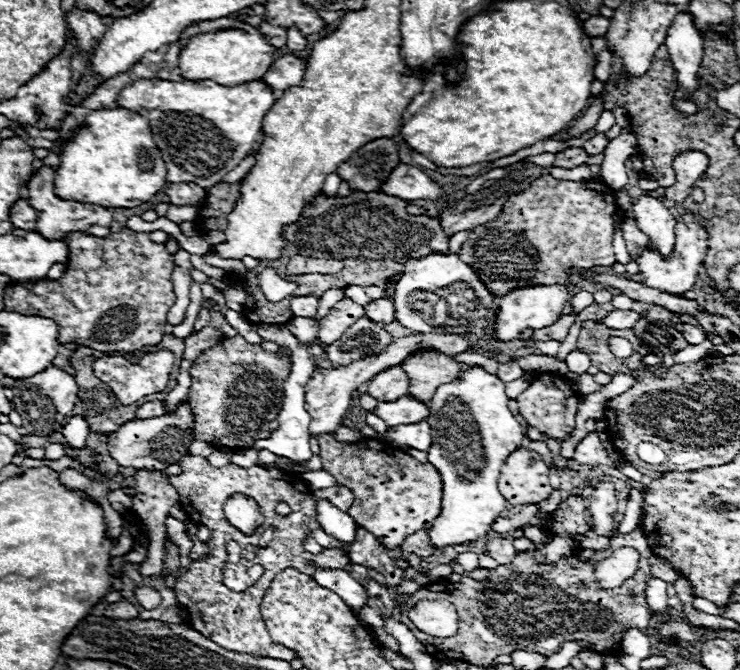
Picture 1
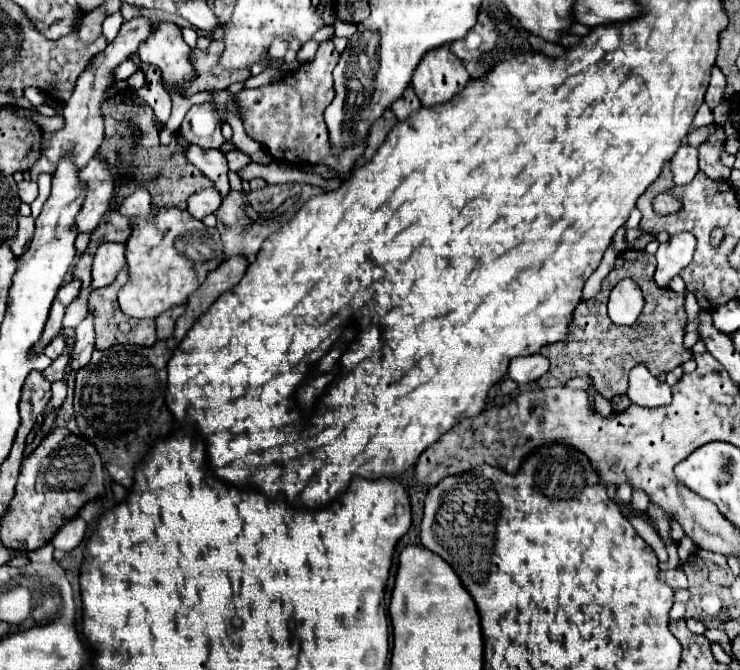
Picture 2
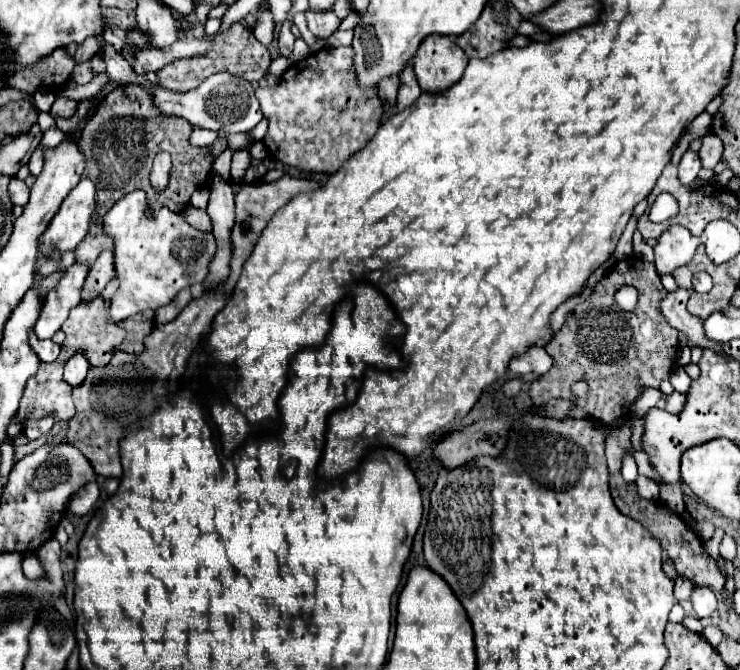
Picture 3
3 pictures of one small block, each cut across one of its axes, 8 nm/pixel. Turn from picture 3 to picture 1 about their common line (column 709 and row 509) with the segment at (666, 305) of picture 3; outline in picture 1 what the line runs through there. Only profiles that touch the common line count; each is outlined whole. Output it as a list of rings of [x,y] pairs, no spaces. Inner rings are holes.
[[[334,486],[334,488],[324,488],[324,490],[316,490],[312,492],[314,500],[330,500],[330,504],[334,504],[336,508],[342,508],[342,512],[348,512],[350,504],[354,502],[354,494],[350,492],[350,488],[346,486]]]

